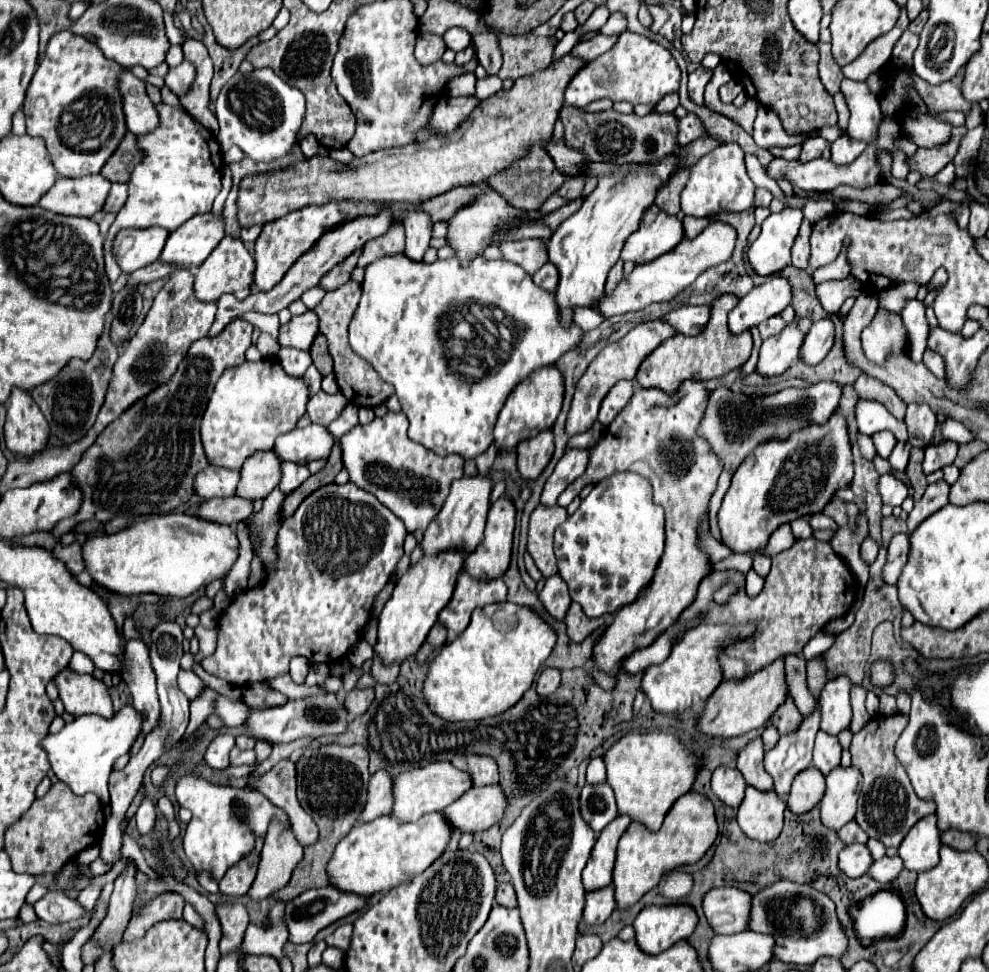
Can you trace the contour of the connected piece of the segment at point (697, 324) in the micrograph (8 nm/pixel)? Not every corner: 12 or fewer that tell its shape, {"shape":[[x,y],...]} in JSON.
{"shape":[[682,306],[662,320],[694,336],[706,326],[710,306]]}

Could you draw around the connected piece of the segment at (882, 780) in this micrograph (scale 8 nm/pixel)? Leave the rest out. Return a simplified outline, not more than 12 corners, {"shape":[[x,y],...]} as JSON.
{"shape":[[876,714],[850,744],[856,822],[884,846],[936,810],[916,798],[894,744],[906,714]]}

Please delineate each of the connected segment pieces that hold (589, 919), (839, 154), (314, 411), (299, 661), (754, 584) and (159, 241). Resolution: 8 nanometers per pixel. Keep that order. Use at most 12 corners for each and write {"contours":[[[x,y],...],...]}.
{"contours":[[[614,888],[586,894],[584,922],[600,926],[610,918],[616,902]],[[842,134],[832,142],[832,162],[850,164],[866,148]],[[318,392],[308,400],[312,422],[328,426],[348,400]],[[302,656],[290,660],[290,676],[296,684],[306,678],[310,662]],[[754,568],[746,574],[746,588],[750,596],[762,590],[762,576]],[[120,230],[112,242],[122,272],[158,260],[168,230]]]}

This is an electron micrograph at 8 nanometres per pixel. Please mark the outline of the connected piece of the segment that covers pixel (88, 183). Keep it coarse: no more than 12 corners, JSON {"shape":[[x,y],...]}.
{"shape":[[102,174],[58,178],[40,206],[94,216],[112,182]]}

